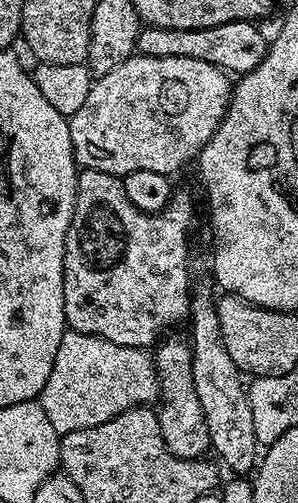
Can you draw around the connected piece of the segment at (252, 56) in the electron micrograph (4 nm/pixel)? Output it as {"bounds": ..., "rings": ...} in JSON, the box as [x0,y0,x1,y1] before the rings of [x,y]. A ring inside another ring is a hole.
{"bounds":[136,19,269,77],"rings":[[[239,19],[185,31],[148,25],[141,30],[136,49],[146,57],[198,57],[198,61],[210,61],[215,67],[221,67],[223,71],[239,77],[262,65],[262,61],[268,56],[269,42],[266,37],[262,37],[259,26],[253,20]]]}

